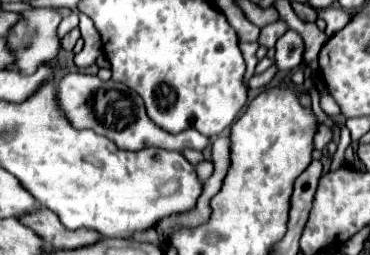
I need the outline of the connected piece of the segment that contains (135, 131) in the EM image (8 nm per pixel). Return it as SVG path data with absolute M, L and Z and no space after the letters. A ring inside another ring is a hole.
M68 73L56 83L56 103L58 109L64 111L72 127L94 129L98 135L108 137L120 149L126 151L140 151L144 147L162 147L168 151L184 151L186 147L186 149L204 151L210 145L208 137L192 129L182 131L180 135L168 135L166 131L160 131L160 127L156 127L148 119L140 95L136 95L136 91L128 89L124 83L116 83L112 79L102 81L96 75L88 75L88 73Z

